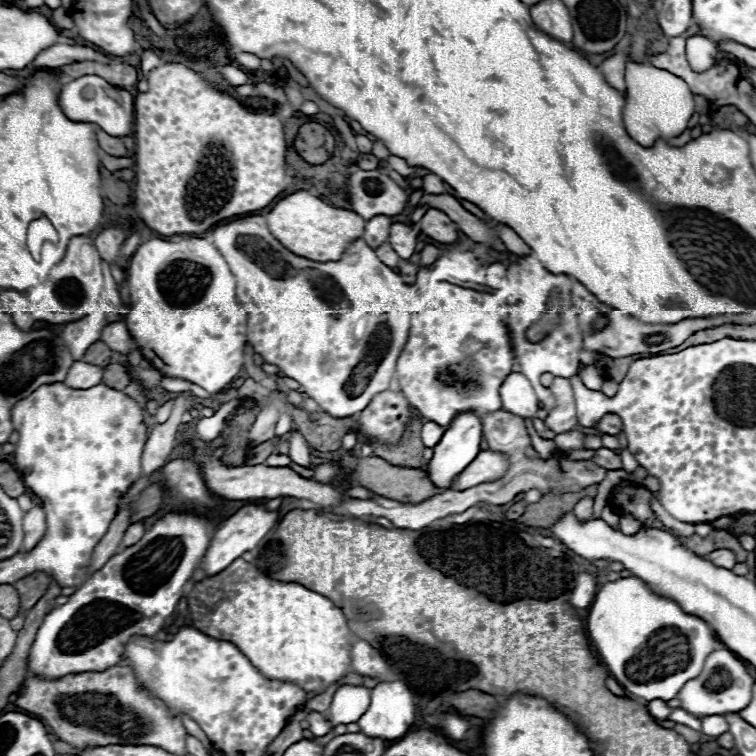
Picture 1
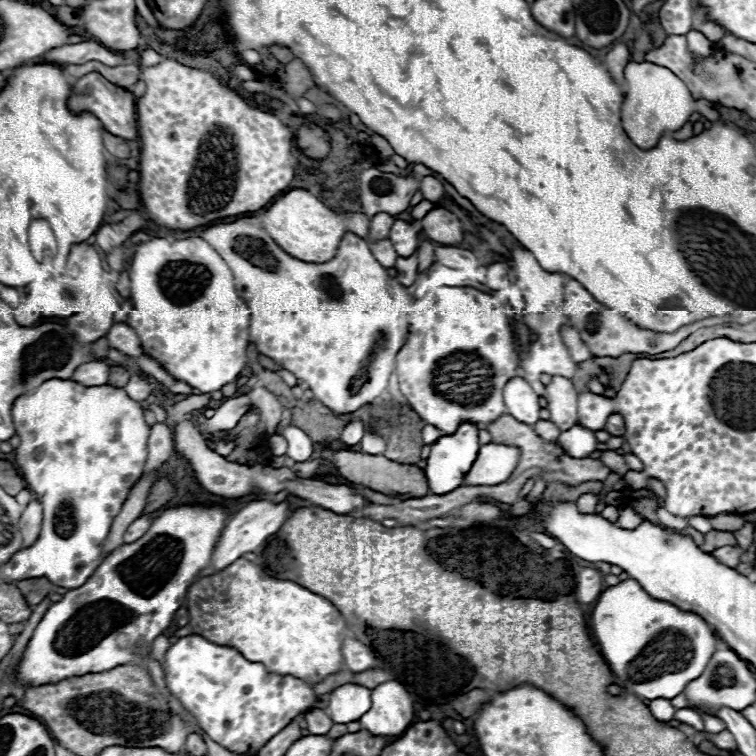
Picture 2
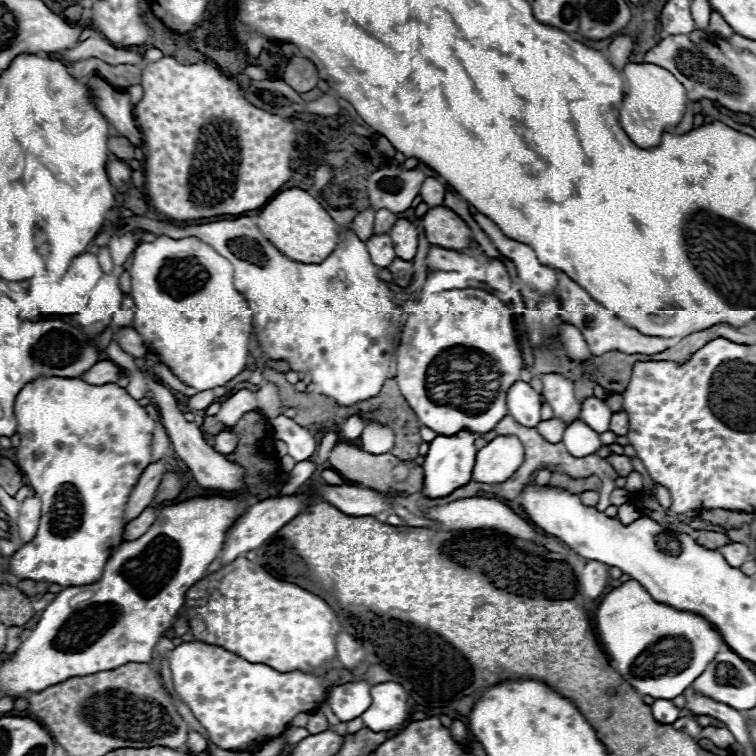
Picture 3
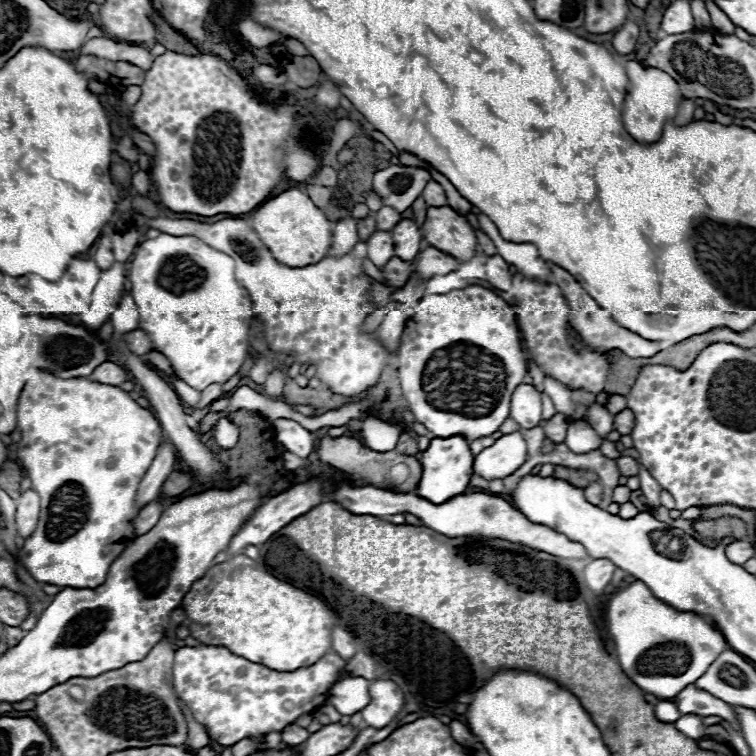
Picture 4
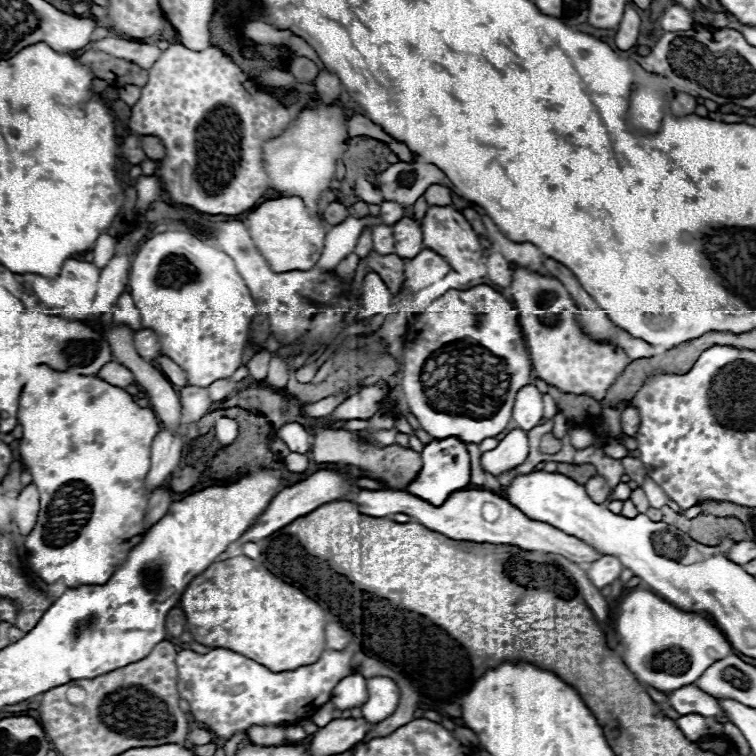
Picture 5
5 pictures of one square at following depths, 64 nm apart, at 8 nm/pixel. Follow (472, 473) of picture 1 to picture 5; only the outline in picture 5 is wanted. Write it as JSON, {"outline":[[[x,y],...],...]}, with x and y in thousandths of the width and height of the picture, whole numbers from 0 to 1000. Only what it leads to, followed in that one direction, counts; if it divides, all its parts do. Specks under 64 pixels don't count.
{"outline":[[[675,569],[653,595],[646,595],[635,606],[635,619],[651,630],[661,630],[688,616],[698,603],[698,577],[693,569]]]}

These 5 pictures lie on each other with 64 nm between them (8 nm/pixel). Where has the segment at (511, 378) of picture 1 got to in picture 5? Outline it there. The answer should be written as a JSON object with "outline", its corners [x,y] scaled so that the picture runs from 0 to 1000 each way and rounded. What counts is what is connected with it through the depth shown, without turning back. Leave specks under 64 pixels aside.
{"outline":[[[698,508],[685,516],[677,556],[685,561],[688,569],[701,569],[714,561],[717,556],[717,519],[709,511]]]}

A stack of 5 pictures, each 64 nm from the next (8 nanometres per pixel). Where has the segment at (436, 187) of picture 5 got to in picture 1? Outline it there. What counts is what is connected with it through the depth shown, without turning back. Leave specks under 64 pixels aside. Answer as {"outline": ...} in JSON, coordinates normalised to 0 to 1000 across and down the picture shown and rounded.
{"outline":[[[566,230],[558,238],[561,238],[561,249],[558,251],[563,257],[587,257],[590,254],[590,243],[577,230]]]}

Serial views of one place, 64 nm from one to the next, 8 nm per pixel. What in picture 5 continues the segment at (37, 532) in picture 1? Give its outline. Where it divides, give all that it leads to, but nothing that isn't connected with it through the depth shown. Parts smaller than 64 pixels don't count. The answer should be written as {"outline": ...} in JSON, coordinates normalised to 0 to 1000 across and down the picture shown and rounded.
{"outline":[[[40,640],[26,651],[19,672],[19,690],[29,709],[37,709],[42,704],[48,683],[50,683],[50,648],[45,640]]]}

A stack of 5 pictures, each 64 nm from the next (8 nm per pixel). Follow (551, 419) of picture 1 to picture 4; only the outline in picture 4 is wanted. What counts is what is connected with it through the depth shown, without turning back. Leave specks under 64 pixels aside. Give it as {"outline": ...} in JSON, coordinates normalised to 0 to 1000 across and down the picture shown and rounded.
{"outline":[[[720,497],[720,521],[728,524],[735,545],[746,548],[749,553],[757,553],[757,548],[759,548],[759,534],[754,529],[754,519],[757,516],[751,516],[751,511],[746,511],[743,505],[735,505],[735,500]]]}

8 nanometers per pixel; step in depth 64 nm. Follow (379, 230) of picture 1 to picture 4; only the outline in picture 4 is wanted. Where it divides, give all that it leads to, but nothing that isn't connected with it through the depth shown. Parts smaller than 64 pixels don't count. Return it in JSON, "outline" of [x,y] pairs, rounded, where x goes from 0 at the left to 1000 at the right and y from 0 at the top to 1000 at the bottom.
{"outline":[[[505,272],[500,280],[497,280],[497,302],[500,304],[519,304],[519,299],[524,299],[524,294],[529,294],[529,283],[516,275],[516,272]]]}

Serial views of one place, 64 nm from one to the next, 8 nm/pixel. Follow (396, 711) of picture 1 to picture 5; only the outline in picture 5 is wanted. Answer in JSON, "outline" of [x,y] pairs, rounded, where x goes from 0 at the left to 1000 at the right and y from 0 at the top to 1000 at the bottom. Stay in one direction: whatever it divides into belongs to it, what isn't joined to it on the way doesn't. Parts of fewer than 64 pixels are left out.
{"outline":[[[511,894],[487,897],[487,926],[479,931],[479,944],[487,955],[503,958],[508,955],[526,934],[529,913],[521,899]]]}

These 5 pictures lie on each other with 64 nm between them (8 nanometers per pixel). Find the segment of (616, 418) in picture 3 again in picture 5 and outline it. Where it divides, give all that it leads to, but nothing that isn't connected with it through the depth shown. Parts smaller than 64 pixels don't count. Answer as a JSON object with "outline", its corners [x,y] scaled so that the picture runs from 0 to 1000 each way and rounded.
{"outline":[[[833,537],[825,540],[820,558],[823,558],[823,571],[825,571],[828,577],[839,577],[839,574],[844,571],[844,563],[847,563],[844,542],[841,542],[841,540],[833,540]]]}

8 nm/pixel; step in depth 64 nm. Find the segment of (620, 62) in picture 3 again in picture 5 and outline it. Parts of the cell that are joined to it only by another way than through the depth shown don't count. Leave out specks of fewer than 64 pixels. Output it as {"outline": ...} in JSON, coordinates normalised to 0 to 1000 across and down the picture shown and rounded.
{"outline":[[[828,8],[825,24],[823,24],[817,42],[815,42],[815,50],[812,50],[815,61],[820,66],[833,66],[841,58],[844,40],[847,40],[847,21],[836,13],[836,8]]]}

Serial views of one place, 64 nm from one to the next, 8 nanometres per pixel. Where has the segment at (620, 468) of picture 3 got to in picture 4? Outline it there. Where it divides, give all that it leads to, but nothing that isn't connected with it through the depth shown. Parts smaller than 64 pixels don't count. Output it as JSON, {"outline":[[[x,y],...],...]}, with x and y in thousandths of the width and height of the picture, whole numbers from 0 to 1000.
{"outline":[[[833,603],[815,606],[815,614],[817,614],[817,622],[823,630],[841,630],[844,627],[844,611]]]}

